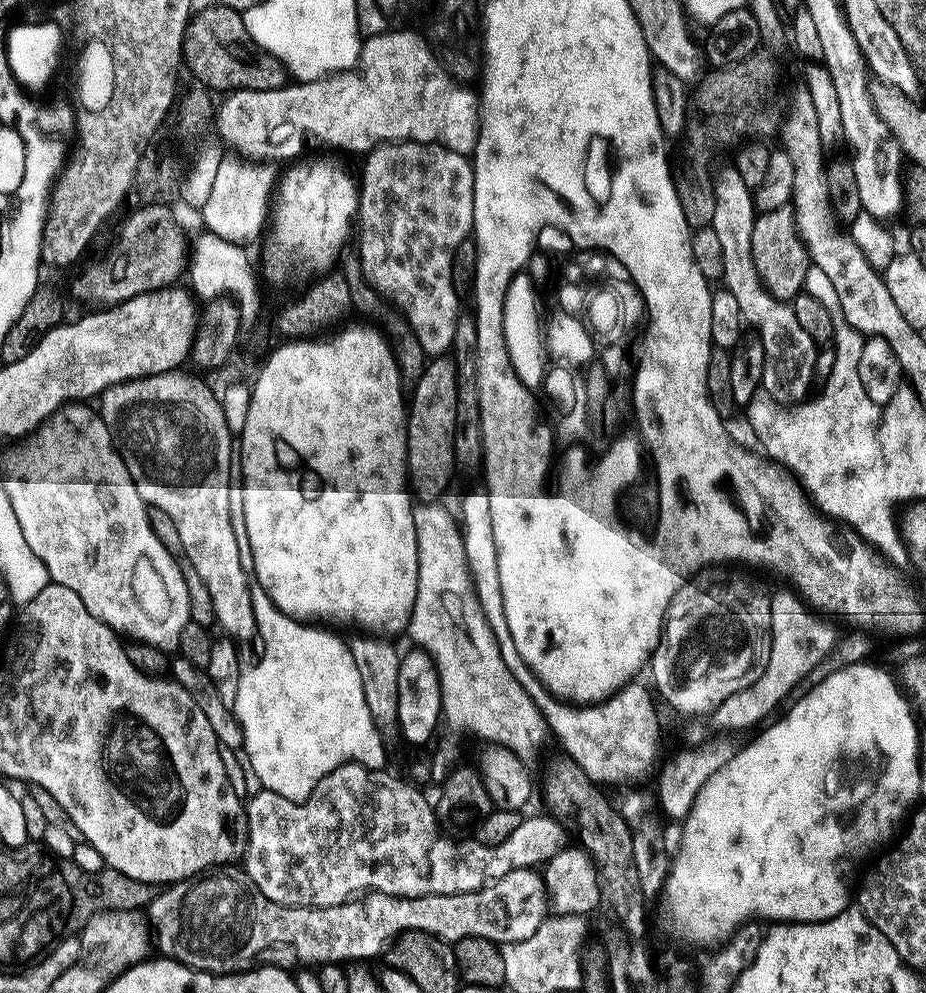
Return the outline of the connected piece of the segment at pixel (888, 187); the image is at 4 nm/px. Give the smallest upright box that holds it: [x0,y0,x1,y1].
[826,22,906,218]

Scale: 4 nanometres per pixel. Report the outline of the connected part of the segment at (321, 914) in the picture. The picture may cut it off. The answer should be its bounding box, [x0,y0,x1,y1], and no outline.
[156,868,541,972]

